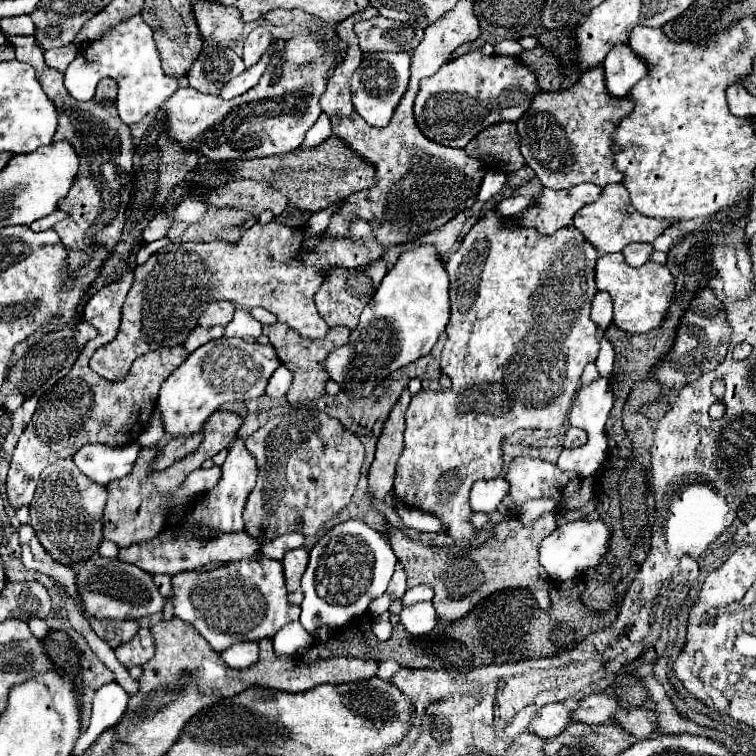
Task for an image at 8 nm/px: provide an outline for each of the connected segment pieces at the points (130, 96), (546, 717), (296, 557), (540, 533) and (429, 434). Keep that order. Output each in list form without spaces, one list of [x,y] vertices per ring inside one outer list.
[[[135,15],[117,27],[113,27],[99,41],[87,43],[79,49],[75,61],[65,71],[65,87],[67,91],[79,99],[93,99],[95,87],[103,77],[111,77],[119,85],[119,117],[127,123],[139,123],[147,113],[159,109],[163,99],[171,97],[179,89],[179,81],[171,79],[161,69],[161,59],[157,55],[157,47],[153,43],[153,31],[143,21],[141,15]]]
[[[549,703],[533,715],[529,731],[539,735],[541,739],[549,739],[559,735],[569,723],[571,723],[571,711],[563,703]]]
[[[301,547],[301,549],[291,549],[285,553],[283,557],[283,567],[285,567],[285,583],[287,583],[287,591],[289,591],[289,601],[293,605],[299,605],[303,599],[301,593],[301,577],[307,569],[307,561],[309,561],[309,553]]]
[[[509,513],[501,523],[493,525],[491,535],[489,535],[489,539],[485,543],[473,545],[473,547],[459,547],[459,545],[431,547],[431,545],[423,545],[421,541],[415,541],[415,539],[407,537],[403,531],[399,531],[397,527],[393,527],[391,523],[387,523],[387,539],[389,539],[389,545],[393,547],[393,551],[395,551],[397,559],[399,559],[399,563],[401,563],[401,567],[407,573],[407,585],[419,585],[419,583],[431,585],[435,589],[433,605],[437,609],[437,617],[441,621],[453,623],[453,621],[465,617],[467,611],[471,611],[487,595],[491,595],[495,591],[501,591],[501,589],[509,589],[509,587],[525,587],[525,589],[529,589],[535,595],[535,599],[539,601],[539,605],[543,609],[549,609],[549,605],[551,605],[549,593],[547,593],[547,589],[549,589],[549,577],[543,571],[543,567],[539,565],[539,561],[537,561],[537,547],[543,541],[543,537],[547,537],[549,533],[555,531],[555,527],[557,527],[557,523],[555,523],[555,515],[553,513],[541,515],[531,525],[523,525],[517,519],[517,515]]]
[[[493,205],[487,213],[479,217],[479,221],[471,227],[471,231],[463,237],[459,249],[443,261],[445,271],[449,273],[451,279],[451,317],[447,323],[447,343],[443,347],[441,355],[441,371],[451,379],[453,383],[449,391],[435,391],[422,388],[417,397],[411,399],[411,405],[405,415],[405,447],[403,453],[397,461],[397,475],[395,475],[395,493],[401,501],[405,501],[411,507],[423,509],[427,513],[437,515],[443,523],[449,525],[447,533],[455,539],[473,539],[475,537],[475,527],[469,523],[471,507],[469,507],[469,491],[471,485],[477,479],[495,479],[501,475],[503,469],[503,451],[501,451],[501,441],[505,435],[511,435],[517,429],[559,429],[565,425],[567,411],[571,409],[571,399],[575,397],[579,389],[579,377],[589,361],[597,359],[599,353],[599,341],[597,337],[597,325],[591,319],[591,299],[595,297],[595,263],[597,263],[597,251],[575,231],[575,225],[567,225],[561,231],[555,231],[555,235],[539,235],[533,227],[521,225],[521,223],[511,223],[511,217],[505,217],[497,213],[497,205]]]

